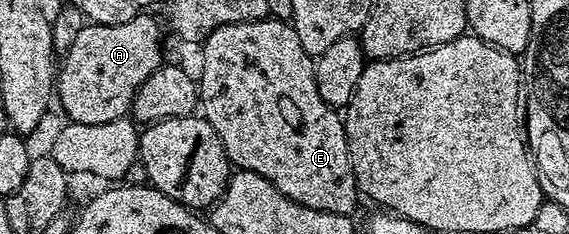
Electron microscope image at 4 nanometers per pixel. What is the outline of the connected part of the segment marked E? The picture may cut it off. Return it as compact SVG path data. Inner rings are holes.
M270 16L254 22L232 22L212 30L205 40L205 58L201 62L199 110L203 117L215 128L215 132L225 149L225 155L229 157L230 163L237 170L250 170L259 176L263 176L272 186L279 188L279 192L283 192L283 196L287 196L307 208L315 208L328 214L344 214L346 216L354 213L352 210L357 206L359 191L355 180L355 172L351 168L351 160L349 159L345 123L342 115L334 107L327 105L323 96L319 96L314 59L303 50L303 46L299 42L299 36L296 35L288 21Z

